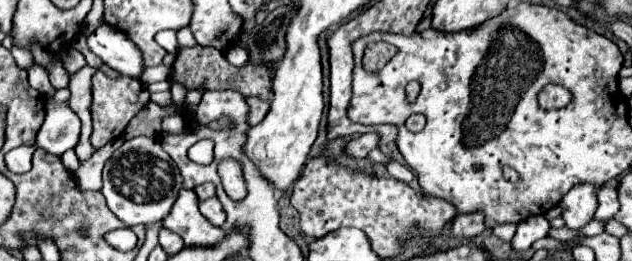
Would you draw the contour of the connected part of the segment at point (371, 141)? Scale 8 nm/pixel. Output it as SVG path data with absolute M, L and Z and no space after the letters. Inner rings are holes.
M375 132L363 134L347 144L347 154L355 156L355 158L365 158L377 146L379 146L379 134L375 134Z

